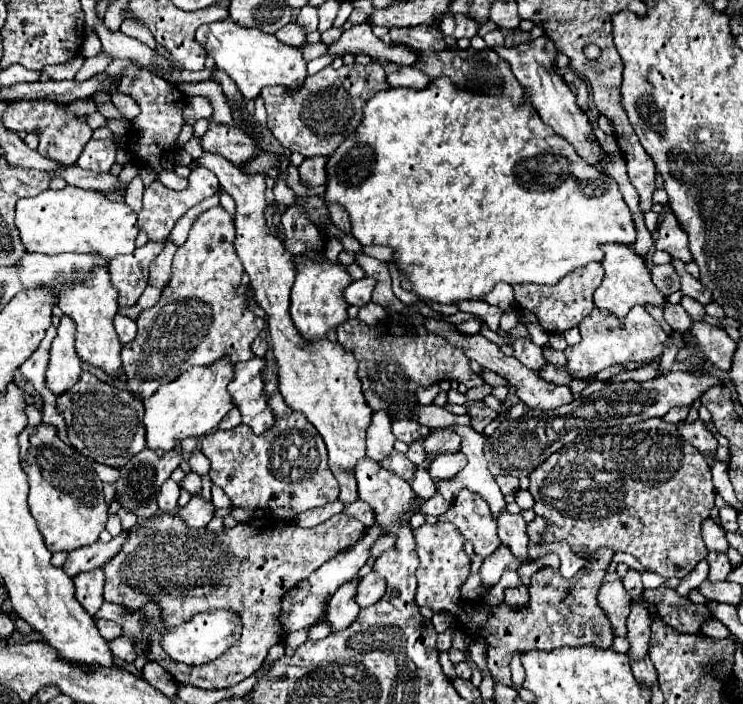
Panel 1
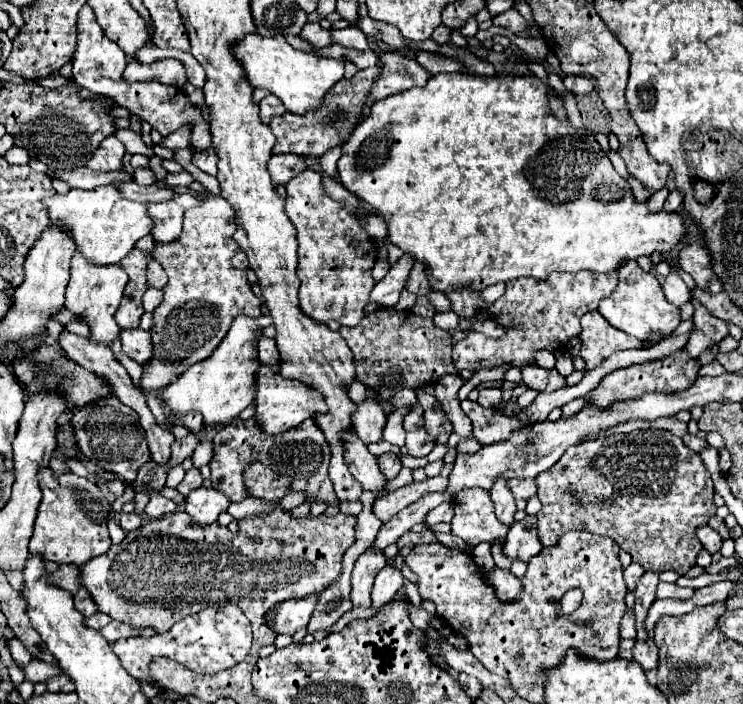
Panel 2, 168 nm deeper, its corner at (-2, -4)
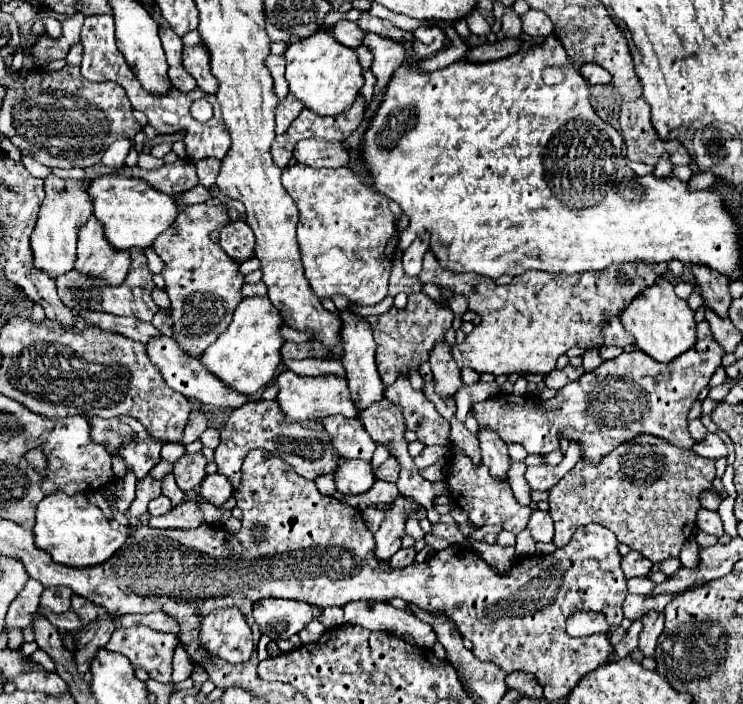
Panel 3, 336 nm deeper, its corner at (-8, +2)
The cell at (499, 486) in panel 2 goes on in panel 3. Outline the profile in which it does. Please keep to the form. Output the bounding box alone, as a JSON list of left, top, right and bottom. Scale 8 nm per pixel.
[478,426,510,480]

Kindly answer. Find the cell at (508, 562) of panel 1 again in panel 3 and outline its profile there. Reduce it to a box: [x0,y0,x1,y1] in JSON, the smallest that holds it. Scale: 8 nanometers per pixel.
[528,510,554,542]

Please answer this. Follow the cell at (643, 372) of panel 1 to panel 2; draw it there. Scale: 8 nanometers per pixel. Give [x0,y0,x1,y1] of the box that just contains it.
[561,393,589,418]

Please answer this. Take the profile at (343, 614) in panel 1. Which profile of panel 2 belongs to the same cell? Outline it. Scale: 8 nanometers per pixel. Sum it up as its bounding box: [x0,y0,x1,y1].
[352,550,386,608]

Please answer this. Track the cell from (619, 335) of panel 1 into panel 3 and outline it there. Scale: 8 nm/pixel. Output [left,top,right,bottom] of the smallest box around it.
[604,318,632,346]

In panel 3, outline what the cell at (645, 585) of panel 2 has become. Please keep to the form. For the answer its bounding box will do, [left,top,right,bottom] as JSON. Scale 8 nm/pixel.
[652,558,680,574]

